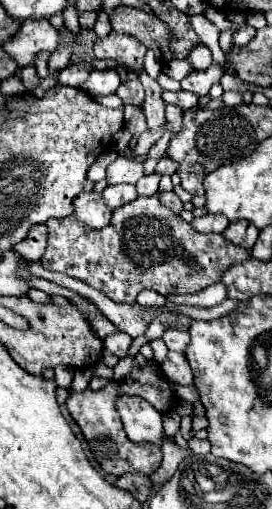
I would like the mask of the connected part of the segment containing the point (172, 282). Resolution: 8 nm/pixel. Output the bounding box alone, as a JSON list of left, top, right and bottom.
[41,194,251,304]

